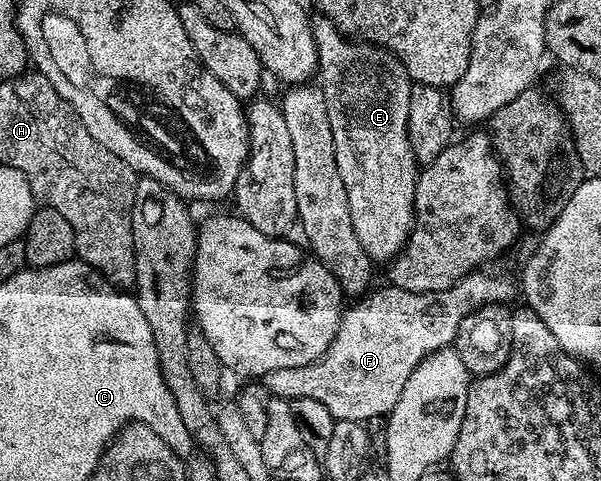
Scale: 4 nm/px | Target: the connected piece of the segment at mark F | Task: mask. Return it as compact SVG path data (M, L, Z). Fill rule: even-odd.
M477 269L448 291L414 293L391 285L373 290L340 316L338 333L322 358L294 369L274 369L274 373L262 376L269 396L289 401L314 397L330 409L335 419L364 423L379 415L389 416L412 371L428 355L455 344L460 323L470 312L485 303L507 304L515 291L517 294L517 284L515 287L506 276L486 272Z

